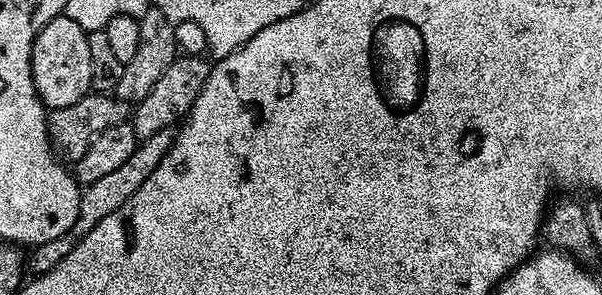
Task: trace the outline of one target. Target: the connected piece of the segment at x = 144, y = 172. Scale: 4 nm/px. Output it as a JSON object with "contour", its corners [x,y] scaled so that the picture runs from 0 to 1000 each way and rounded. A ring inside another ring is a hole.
{"contour":[[[286,434],[262,441],[262,454],[249,454],[249,468],[228,485],[223,522],[216,522],[216,536],[209,536],[209,549],[203,549],[203,563],[196,563],[196,576],[173,593],[171,603],[163,603],[163,617],[138,627],[130,732],[121,742],[116,780],[110,780],[106,800],[90,807],[75,827],[58,831],[51,844],[53,861],[47,875],[51,932],[63,939],[90,915],[90,902],[96,902],[96,888],[103,888],[103,875],[110,875],[110,861],[116,861],[116,847],[123,847],[123,834],[130,834],[130,820],[136,820],[136,807],[143,807],[143,793],[150,793],[150,780],[156,780],[168,753],[178,749],[173,746],[178,732],[191,736],[198,722],[199,702],[236,631],[236,617],[243,617],[243,603],[249,603],[249,590],[262,563],[262,549],[269,549],[269,536],[279,519],[279,502],[286,488],[287,458]]]}

